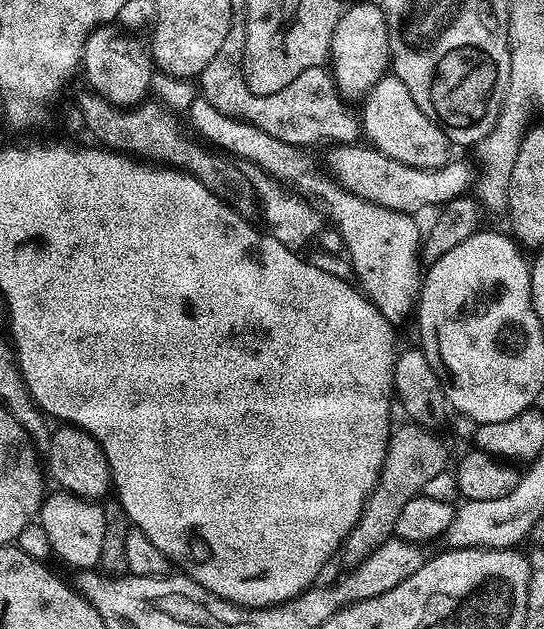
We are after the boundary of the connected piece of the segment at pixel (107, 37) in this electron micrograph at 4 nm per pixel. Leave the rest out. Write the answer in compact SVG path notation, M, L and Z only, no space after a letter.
M104 25L90 32L81 54L81 67L85 79L96 94L102 95L108 103L122 109L136 106L150 94L155 78L155 64L150 52L140 43L138 36L126 33L120 26Z

